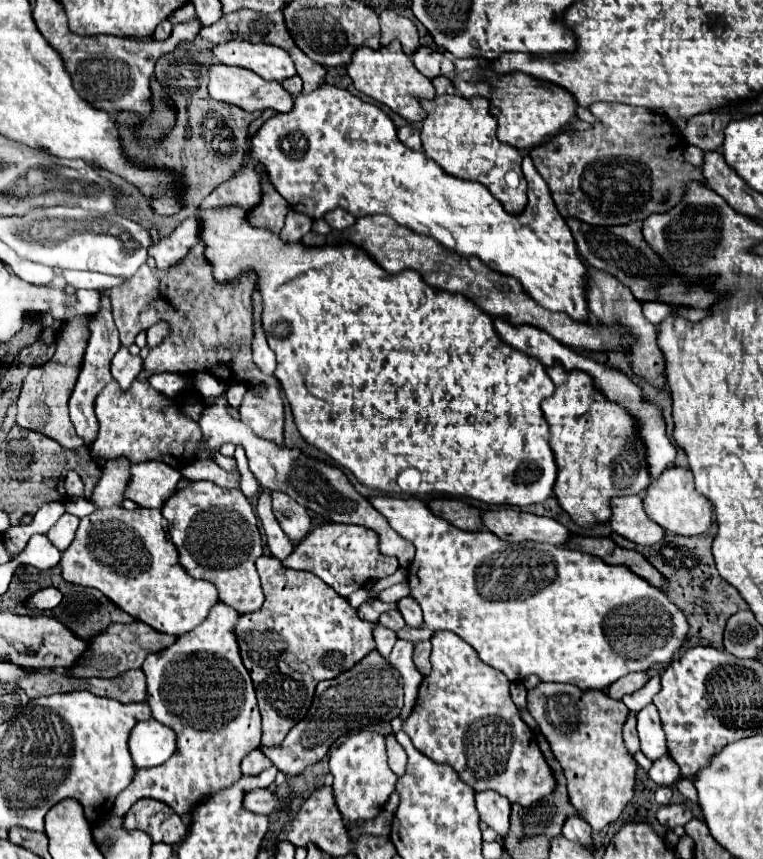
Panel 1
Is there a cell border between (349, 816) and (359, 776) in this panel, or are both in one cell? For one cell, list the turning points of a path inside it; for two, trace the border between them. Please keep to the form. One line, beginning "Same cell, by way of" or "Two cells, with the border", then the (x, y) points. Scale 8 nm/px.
Same cell, by way of (352, 806), (348, 789)

